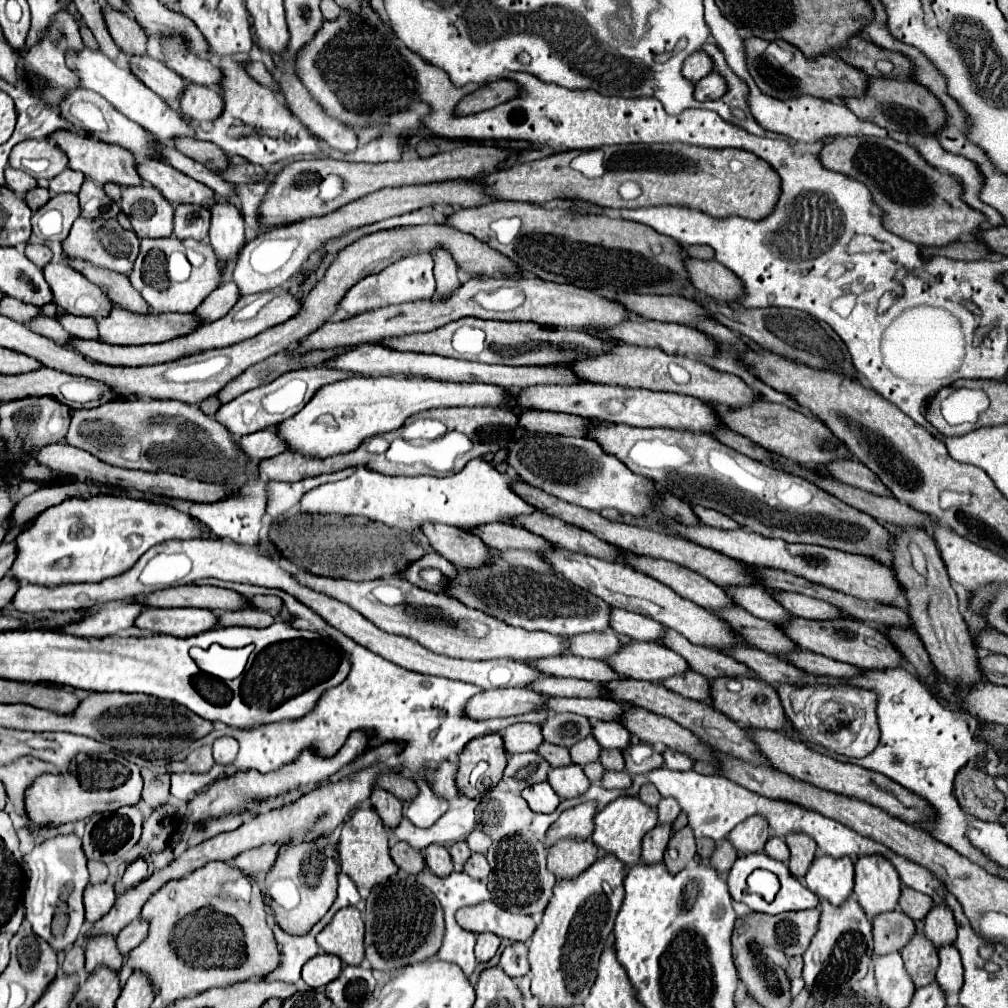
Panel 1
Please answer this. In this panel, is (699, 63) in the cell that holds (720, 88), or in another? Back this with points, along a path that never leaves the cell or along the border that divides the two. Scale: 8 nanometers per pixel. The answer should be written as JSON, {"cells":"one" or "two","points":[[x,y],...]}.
{"cells":"two","points":[[693,83],[699,82],[700,80],[702,80],[702,78],[704,78],[704,76],[707,76],[710,72],[713,71]]}

